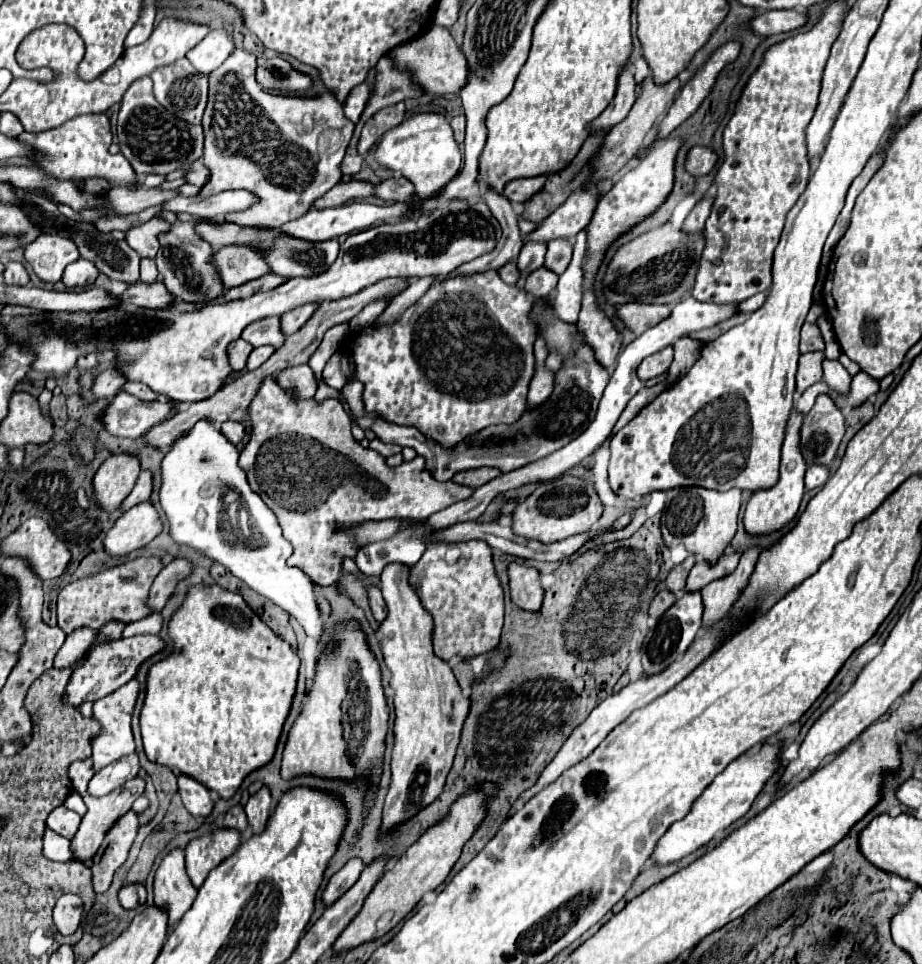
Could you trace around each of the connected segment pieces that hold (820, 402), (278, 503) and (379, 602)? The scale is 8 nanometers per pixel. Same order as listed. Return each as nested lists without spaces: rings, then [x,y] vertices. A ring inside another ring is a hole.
[[[819,395],[801,427],[801,451],[807,465],[831,463],[845,435],[845,417],[831,395]]]
[[[273,375],[261,381],[261,387],[253,397],[247,415],[251,421],[251,439],[241,451],[241,469],[247,473],[253,491],[257,491],[257,495],[261,495],[267,507],[277,515],[279,525],[283,529],[283,537],[293,545],[295,551],[289,557],[289,563],[301,567],[319,585],[337,583],[341,559],[355,557],[357,553],[357,547],[347,535],[335,533],[337,527],[391,517],[421,521],[449,507],[455,501],[467,499],[473,493],[473,489],[465,485],[457,485],[453,481],[437,481],[433,473],[425,467],[425,457],[421,455],[397,467],[389,467],[383,455],[379,455],[371,447],[363,447],[353,437],[351,419],[337,399],[299,399],[293,389],[279,387]]]
[[[367,585],[367,597],[369,597],[369,605],[371,605],[371,611],[373,611],[373,617],[377,621],[383,621],[385,615],[387,615],[387,607],[385,607],[385,601],[381,597],[381,591],[377,585]]]

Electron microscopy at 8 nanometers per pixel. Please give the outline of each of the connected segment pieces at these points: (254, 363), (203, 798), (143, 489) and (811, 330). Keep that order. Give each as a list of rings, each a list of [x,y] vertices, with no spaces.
[[[257,347],[257,349],[253,349],[251,351],[251,355],[249,355],[249,359],[247,359],[247,369],[249,371],[255,371],[259,365],[263,365],[271,355],[273,355],[273,347]]]
[[[185,773],[177,775],[177,787],[179,787],[179,795],[183,799],[183,805],[187,807],[187,811],[191,815],[209,815],[213,801],[211,801],[211,793],[205,785],[201,785],[199,781],[191,779]]]
[[[141,471],[131,495],[121,503],[121,513],[129,511],[131,507],[135,507],[135,505],[139,505],[143,501],[147,501],[149,495],[151,495],[151,473],[149,471]]]
[[[805,323],[801,329],[801,353],[823,351],[823,347],[825,347],[825,343],[823,343],[819,327],[813,323]]]

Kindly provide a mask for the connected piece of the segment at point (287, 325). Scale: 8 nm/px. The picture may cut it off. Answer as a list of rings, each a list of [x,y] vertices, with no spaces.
[[[307,303],[307,305],[301,305],[301,307],[281,315],[281,331],[283,331],[283,335],[289,337],[291,333],[295,333],[313,315],[315,309],[317,309],[317,303]]]

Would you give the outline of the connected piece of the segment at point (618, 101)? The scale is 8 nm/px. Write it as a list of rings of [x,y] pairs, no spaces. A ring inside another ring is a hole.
[[[627,65],[627,67],[623,67],[623,71],[621,71],[621,75],[619,75],[619,85],[617,85],[617,93],[615,93],[613,101],[611,101],[609,107],[591,123],[589,135],[595,135],[595,133],[601,131],[601,129],[605,131],[605,127],[611,129],[611,127],[615,127],[617,123],[621,123],[621,121],[629,115],[633,103],[635,103],[635,79],[633,79],[631,67]]]

